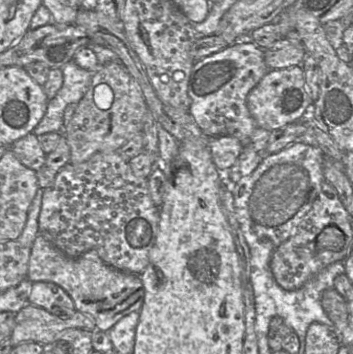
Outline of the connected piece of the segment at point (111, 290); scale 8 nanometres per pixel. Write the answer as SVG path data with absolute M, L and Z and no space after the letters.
M42 235L31 246L27 279L60 286L72 298L76 310L93 318L101 331L109 330L124 316L139 312L144 303L145 292L139 276L109 266L94 250L76 258L69 257Z

